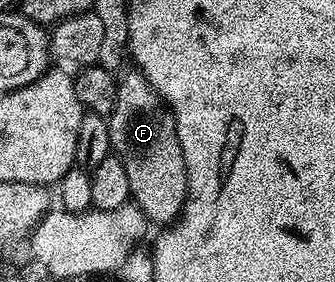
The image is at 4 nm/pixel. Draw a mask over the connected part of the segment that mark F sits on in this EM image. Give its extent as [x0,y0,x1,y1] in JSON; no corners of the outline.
[107,71,187,227]

